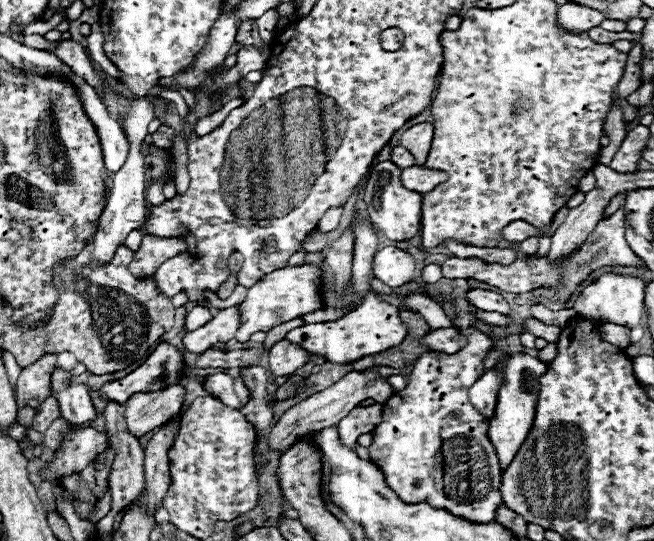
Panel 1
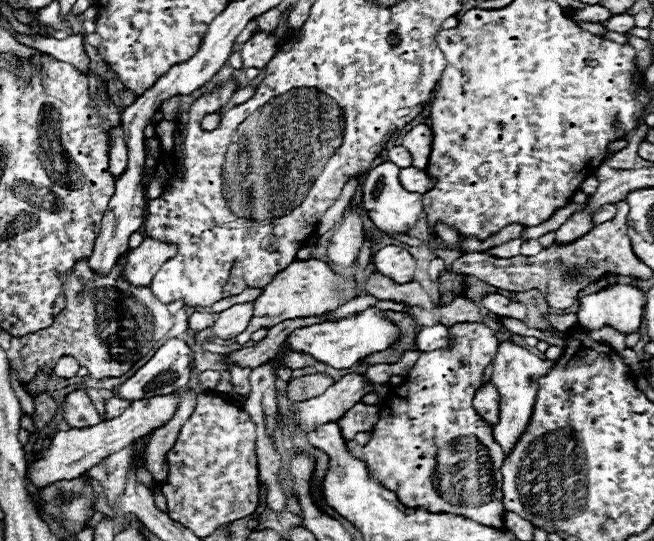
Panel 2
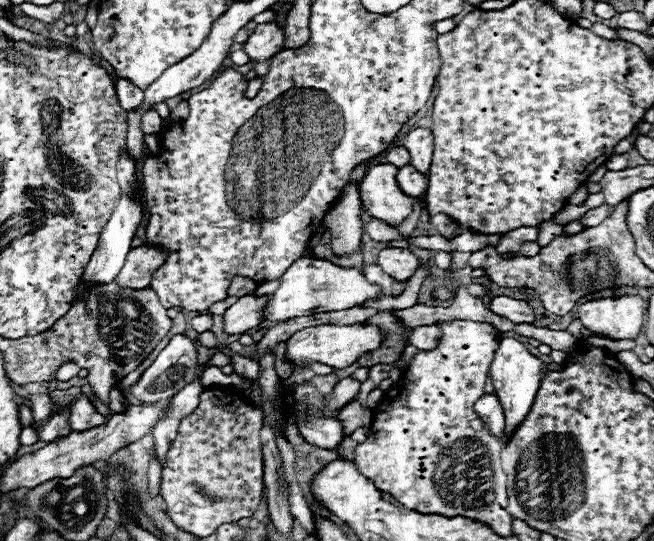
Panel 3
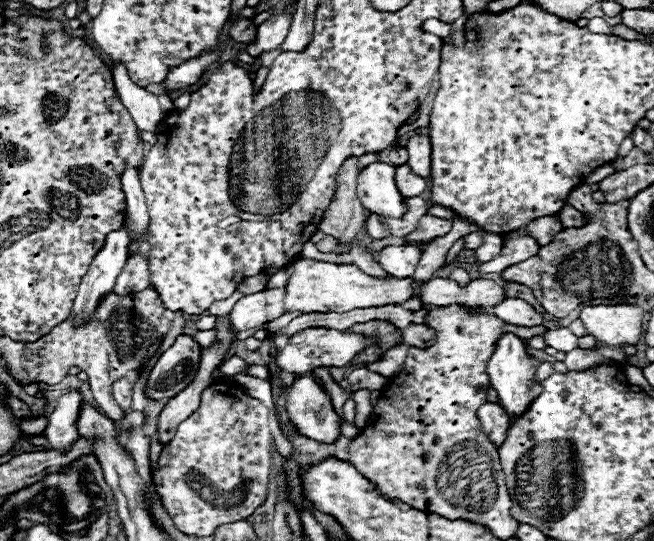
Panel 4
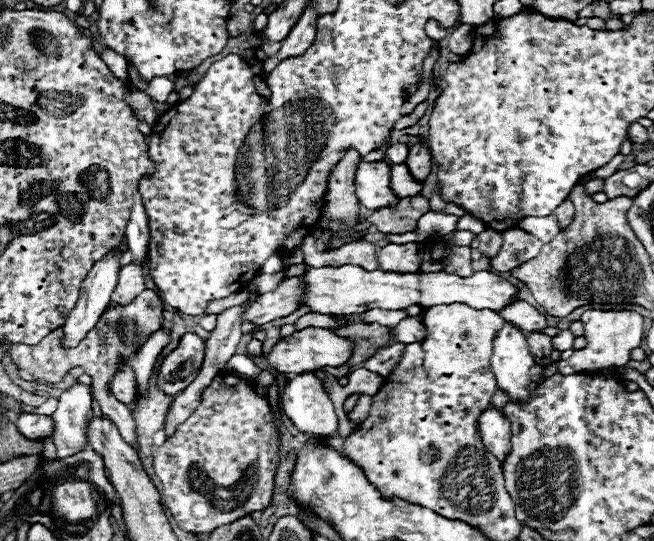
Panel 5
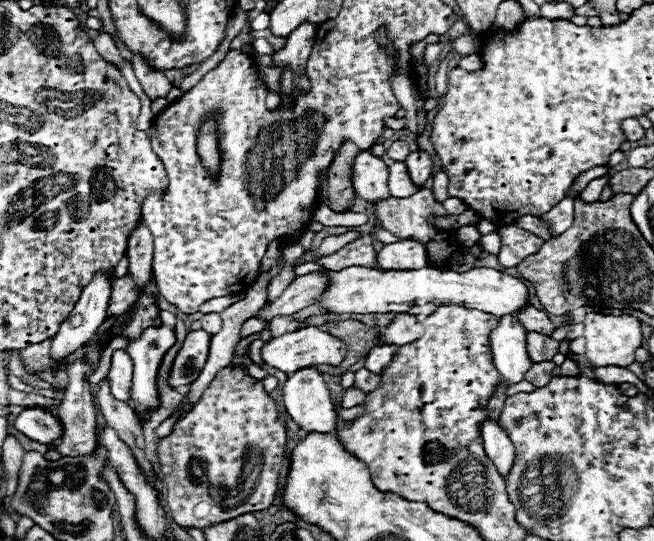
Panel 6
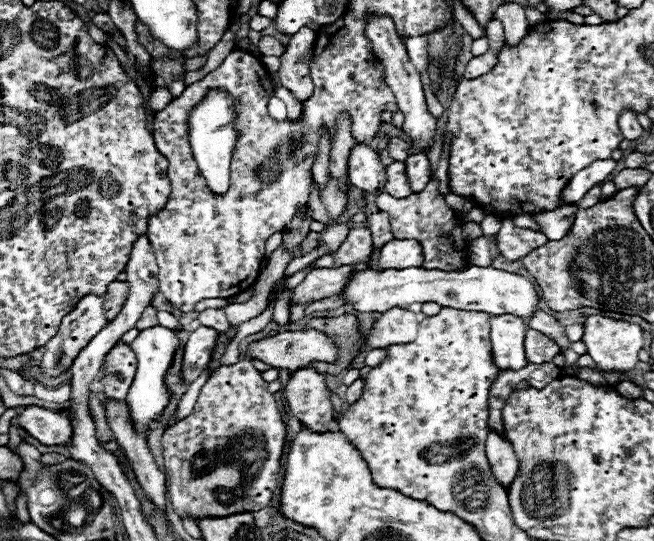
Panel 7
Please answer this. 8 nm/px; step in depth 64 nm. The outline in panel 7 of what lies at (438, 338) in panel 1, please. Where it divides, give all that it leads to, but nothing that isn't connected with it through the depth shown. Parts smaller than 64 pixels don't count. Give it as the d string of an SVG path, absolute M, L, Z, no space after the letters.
M392 308L384 312L368 332L368 348L386 348L392 344L408 344L418 336L418 318L410 310Z

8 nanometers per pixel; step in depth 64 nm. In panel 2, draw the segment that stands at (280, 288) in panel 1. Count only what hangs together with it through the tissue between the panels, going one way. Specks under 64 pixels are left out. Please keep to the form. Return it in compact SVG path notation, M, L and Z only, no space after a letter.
M302 260L302 262L292 262L286 270L278 272L266 286L260 288L262 294L254 300L254 314L252 320L248 322L246 330L236 336L234 340L245 344L250 340L252 332L260 328L272 328L278 322L292 320L292 318L304 318L304 316L318 316L328 310L338 308L340 304L352 300L358 296L358 286L354 278L346 280L330 270L330 266L322 260Z

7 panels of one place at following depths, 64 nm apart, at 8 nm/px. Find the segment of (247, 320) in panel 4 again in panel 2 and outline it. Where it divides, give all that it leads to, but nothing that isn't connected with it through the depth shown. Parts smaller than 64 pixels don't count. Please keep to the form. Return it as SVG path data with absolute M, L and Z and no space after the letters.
M252 302L234 304L232 308L220 312L220 314L218 314L218 320L216 320L212 326L196 332L196 334L194 334L194 340L196 340L198 344L206 344L206 342L210 342L212 338L230 340L230 338L238 336L238 334L248 326L248 322L250 322L250 318L252 318L252 308L254 308Z

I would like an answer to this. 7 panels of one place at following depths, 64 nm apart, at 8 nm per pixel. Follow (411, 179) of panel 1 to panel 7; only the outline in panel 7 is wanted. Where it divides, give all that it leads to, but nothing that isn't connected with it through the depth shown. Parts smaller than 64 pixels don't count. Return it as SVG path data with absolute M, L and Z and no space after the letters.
M394 162L394 164L386 166L384 192L394 198L406 198L412 194L410 184L408 184L408 176L406 176L406 166L402 162Z

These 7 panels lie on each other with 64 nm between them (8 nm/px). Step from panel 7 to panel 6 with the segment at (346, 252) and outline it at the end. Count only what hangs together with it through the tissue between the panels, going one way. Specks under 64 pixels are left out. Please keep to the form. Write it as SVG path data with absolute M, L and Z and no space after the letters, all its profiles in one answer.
M362 236L356 242L346 244L334 254L328 254L320 260L324 268L340 270L348 266L364 266L364 268L374 268L376 266L376 246L370 236Z

